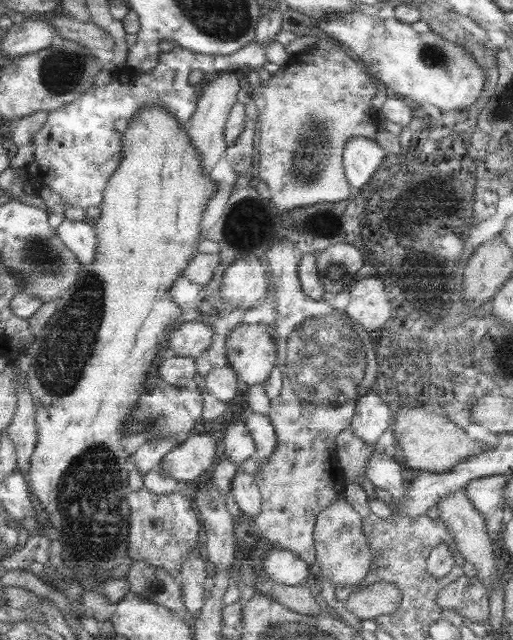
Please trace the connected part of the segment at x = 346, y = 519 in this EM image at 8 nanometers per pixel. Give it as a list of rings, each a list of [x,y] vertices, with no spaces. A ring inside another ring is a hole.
[[[341,496],[335,504],[320,513],[315,542],[318,547],[317,565],[321,567],[322,578],[330,579],[335,587],[345,585],[354,591],[371,582],[374,551],[364,530],[363,516],[351,505],[346,496]]]

